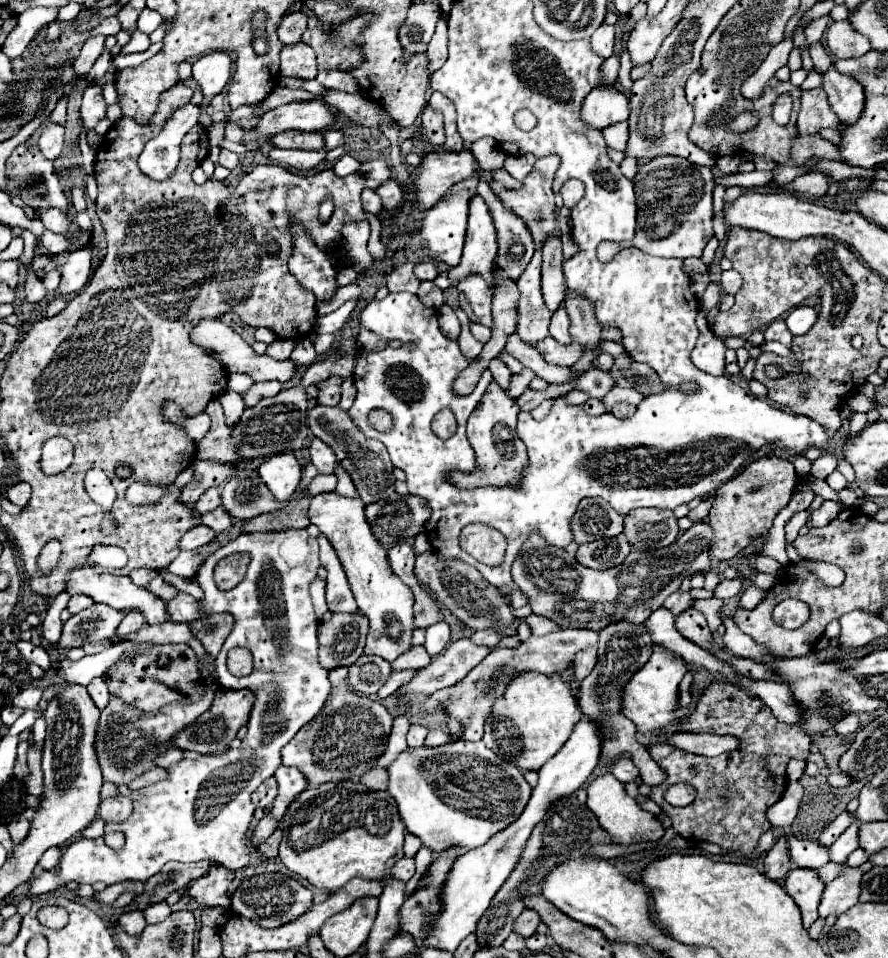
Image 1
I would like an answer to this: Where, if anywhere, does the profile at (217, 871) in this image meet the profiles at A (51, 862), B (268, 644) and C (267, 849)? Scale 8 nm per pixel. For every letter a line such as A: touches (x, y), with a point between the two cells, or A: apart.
A: apart
B: touches (223, 865)
C: apart

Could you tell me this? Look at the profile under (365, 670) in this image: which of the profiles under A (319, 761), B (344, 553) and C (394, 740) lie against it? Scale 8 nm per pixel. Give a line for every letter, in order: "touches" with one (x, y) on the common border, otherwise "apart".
A: touches (354, 690)
B: touches (380, 657)
C: apart

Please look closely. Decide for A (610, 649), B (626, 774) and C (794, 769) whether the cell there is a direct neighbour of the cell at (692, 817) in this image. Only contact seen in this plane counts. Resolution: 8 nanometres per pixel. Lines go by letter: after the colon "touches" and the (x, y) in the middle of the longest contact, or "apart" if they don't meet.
A: touches (659, 767)
B: apart
C: touches (787, 764)

